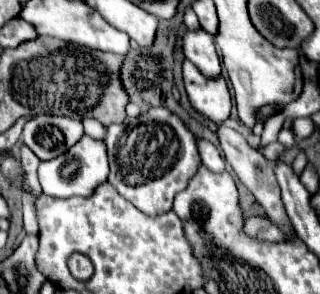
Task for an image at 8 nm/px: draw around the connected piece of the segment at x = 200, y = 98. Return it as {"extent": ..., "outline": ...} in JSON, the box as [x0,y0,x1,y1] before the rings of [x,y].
{"extent":[184,60,230,124],"outline":[[[184,60],[184,84],[190,104],[200,114],[216,124],[230,116],[230,92],[222,74],[216,80],[206,78],[190,60]]]}

